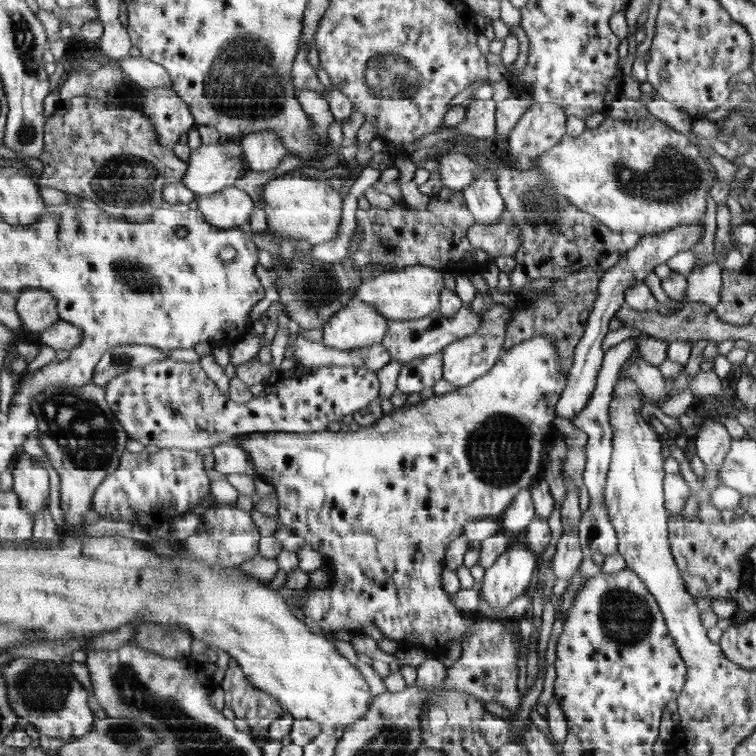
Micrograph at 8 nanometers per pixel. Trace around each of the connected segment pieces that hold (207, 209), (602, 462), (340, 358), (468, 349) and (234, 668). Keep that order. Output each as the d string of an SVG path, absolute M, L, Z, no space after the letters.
M233 186L209 198L197 198L195 206L203 212L207 222L221 230L235 230L243 224L249 224L255 210L253 198Z
M623 340L619 344L615 344L611 350L607 350L603 354L603 364L601 370L597 374L597 386L587 402L587 406L573 418L573 424L587 434L587 448L585 448L585 470L583 470L583 482L589 490L589 510L581 516L579 520L579 544L583 550L583 556L593 556L595 552L601 552L605 556L617 552L617 538L613 532L613 526L609 522L607 516L607 508L603 504L603 486L607 480L607 472L609 472L609 464L611 464L611 440L613 440L613 430L609 424L609 400L611 400L611 388L615 386L615 382L619 380L619 372L625 364L625 360L631 356L633 352L633 342L631 340Z
M293 332L289 338L289 344L291 340L297 340L297 362L303 366L311 366L311 368L339 366L339 368L367 368L367 370L379 372L381 368L393 362L391 352L383 344L353 350L353 352L341 352L341 350L325 348L325 344L321 342L309 342L303 336L293 334Z
M491 304L485 312L483 312L483 324L479 326L479 332L475 332L475 336L469 336L465 340L459 340L455 344L449 344L441 354L443 354L443 380L451 386L455 386L457 390L461 388L471 388L471 384L475 384L475 380L481 380L483 376L487 376L487 372L491 372L501 356L503 356L503 344L507 340L507 328L511 324L511 308L505 308L503 304Z
M233 658L229 662L225 678L221 680L221 688L225 690L225 704L235 712L237 718L247 720L251 732L257 736L267 738L275 720L287 714L287 710L275 696L251 684L245 670Z

